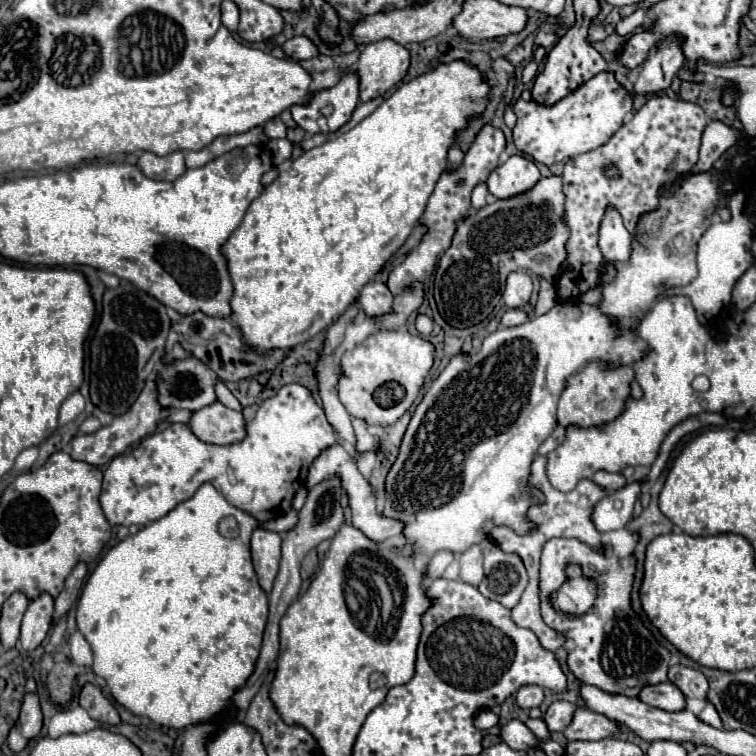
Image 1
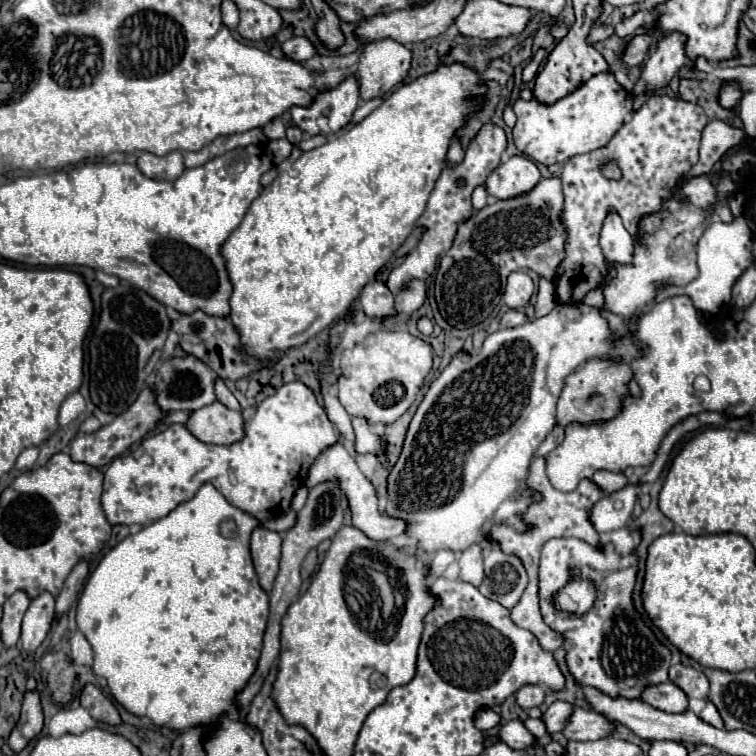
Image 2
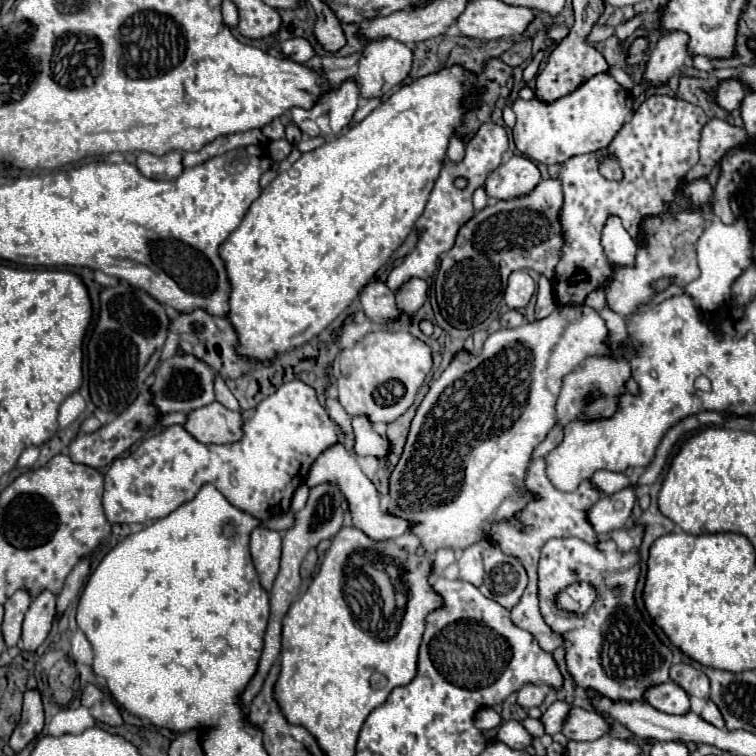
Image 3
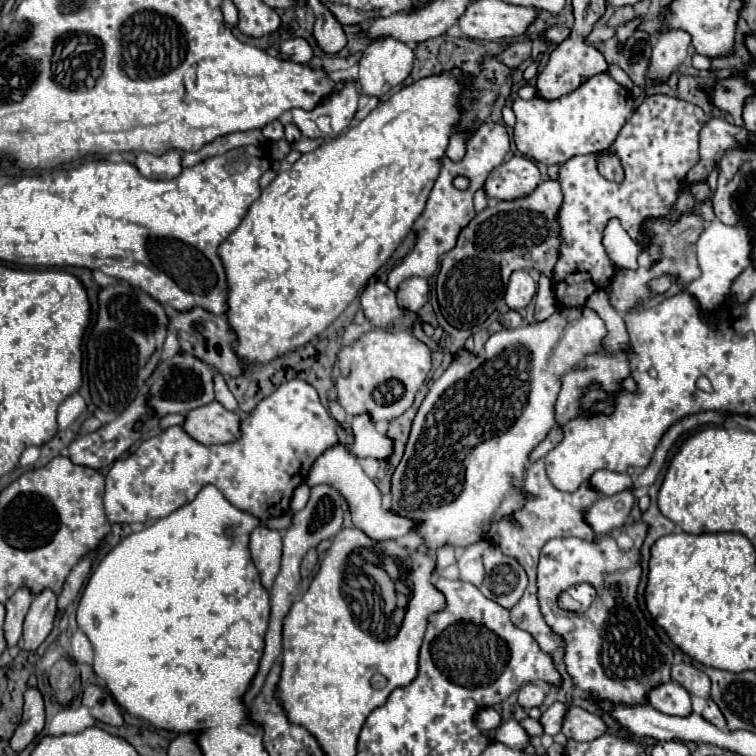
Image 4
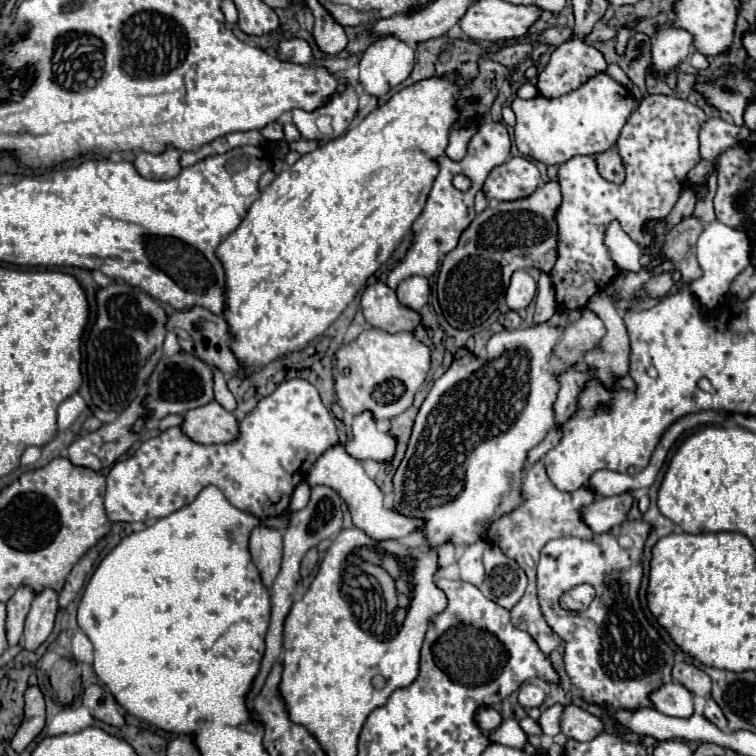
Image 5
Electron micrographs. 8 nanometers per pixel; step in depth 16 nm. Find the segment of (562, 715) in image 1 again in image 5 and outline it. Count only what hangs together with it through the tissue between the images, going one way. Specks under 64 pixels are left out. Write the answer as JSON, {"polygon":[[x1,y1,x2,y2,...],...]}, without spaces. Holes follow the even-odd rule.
{"polygon":[[554,704,550,706,548,710,542,712,540,716,540,726,544,730,544,734,548,736,556,736,560,732,560,718,562,718,562,712,564,712,564,706,562,704]]}

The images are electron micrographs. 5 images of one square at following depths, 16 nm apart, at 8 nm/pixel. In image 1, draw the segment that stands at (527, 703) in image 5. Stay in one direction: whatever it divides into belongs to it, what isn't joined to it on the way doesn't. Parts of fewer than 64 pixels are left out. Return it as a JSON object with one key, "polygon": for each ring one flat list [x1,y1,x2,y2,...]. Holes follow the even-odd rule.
{"polygon":[[522,686,516,692,516,704,524,710,540,706,542,700,544,700,544,690,540,686]]}

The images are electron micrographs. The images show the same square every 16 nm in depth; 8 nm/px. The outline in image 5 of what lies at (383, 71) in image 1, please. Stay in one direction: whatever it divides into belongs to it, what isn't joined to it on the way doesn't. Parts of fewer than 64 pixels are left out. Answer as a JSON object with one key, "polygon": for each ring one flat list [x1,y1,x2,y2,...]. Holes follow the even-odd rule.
{"polygon":[[392,36,372,42,360,60,360,84,372,96,384,96,402,84,414,66,416,50]]}

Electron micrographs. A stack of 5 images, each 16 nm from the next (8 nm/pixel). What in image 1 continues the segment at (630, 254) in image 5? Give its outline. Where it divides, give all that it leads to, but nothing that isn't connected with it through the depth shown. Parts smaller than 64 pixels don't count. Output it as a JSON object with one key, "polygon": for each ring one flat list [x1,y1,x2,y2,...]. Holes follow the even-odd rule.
{"polygon":[[608,206,598,230,598,246,604,260,628,260,630,256,630,232,622,224,622,216,616,208]]}

